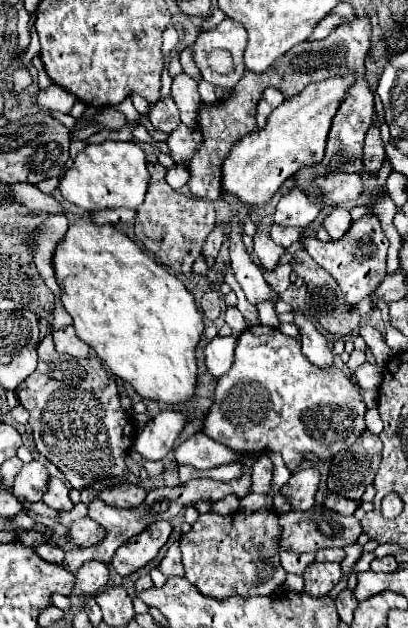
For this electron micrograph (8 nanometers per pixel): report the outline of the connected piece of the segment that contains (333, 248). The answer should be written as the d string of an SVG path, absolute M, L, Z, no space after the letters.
M363 216L361 220L355 220L349 234L341 242L321 242L317 238L301 238L305 244L305 250L311 254L311 258L321 264L333 278L339 282L339 288L345 296L347 302L357 304L363 296L373 294L377 286L383 282L387 276L385 272L385 258L387 258L387 248L389 240L381 230L381 222L375 216Z

